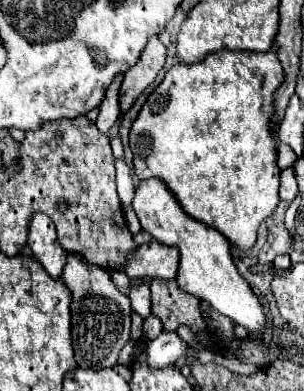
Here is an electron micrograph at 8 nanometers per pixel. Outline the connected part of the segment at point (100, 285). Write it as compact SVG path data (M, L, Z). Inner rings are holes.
M67 252L63 282L71 290L71 334L79 368L113 368L121 348L129 342L131 302L111 280L109 272L83 260L79 252Z

